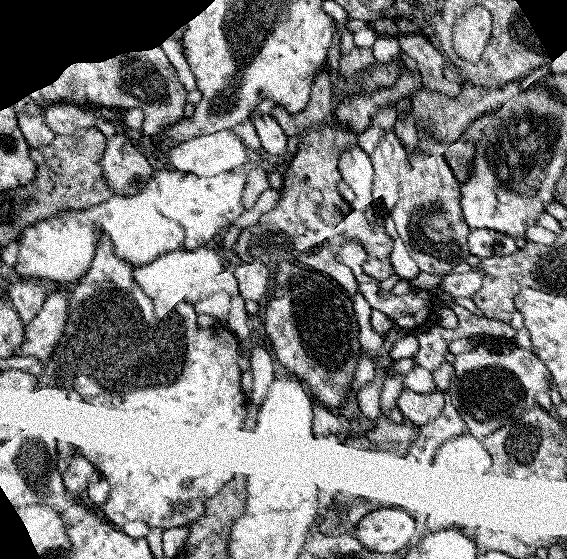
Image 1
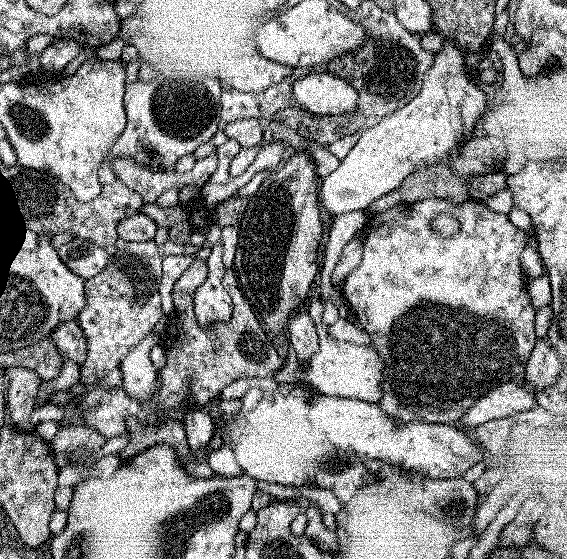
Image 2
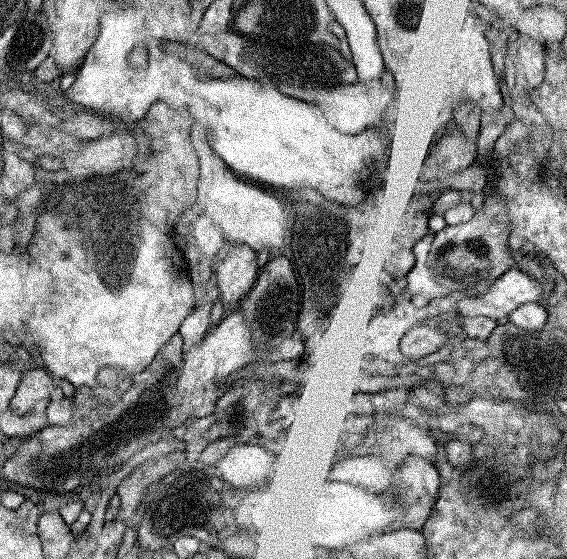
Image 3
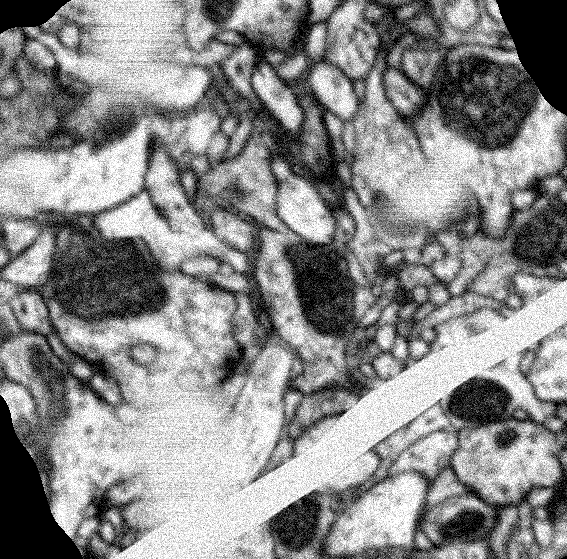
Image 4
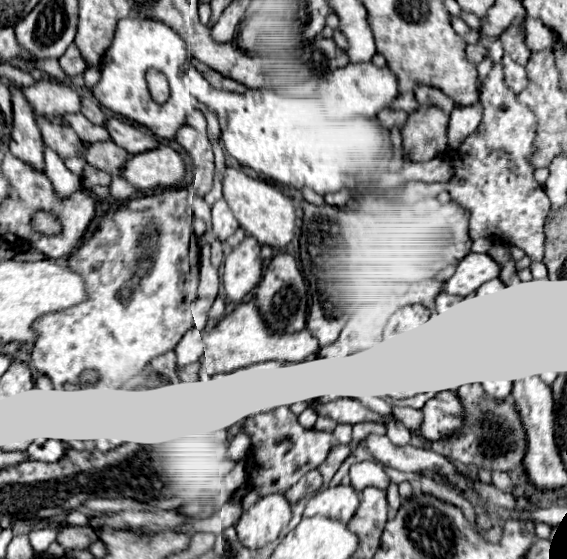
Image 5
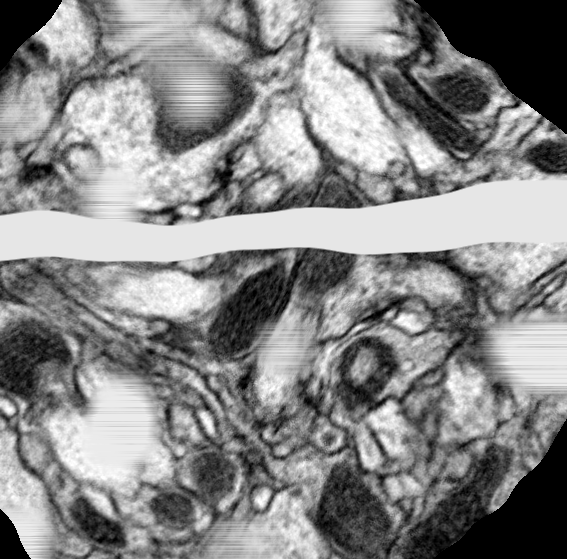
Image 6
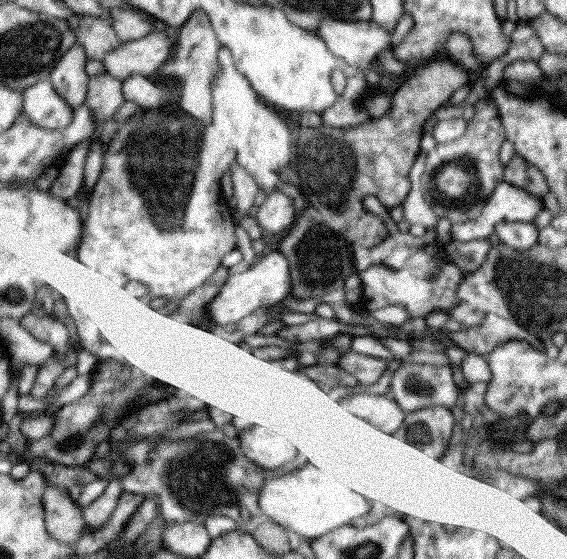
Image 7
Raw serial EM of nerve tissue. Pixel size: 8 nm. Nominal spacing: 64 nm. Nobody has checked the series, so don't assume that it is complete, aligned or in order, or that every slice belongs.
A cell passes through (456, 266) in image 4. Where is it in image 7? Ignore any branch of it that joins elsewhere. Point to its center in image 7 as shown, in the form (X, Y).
(470, 255)

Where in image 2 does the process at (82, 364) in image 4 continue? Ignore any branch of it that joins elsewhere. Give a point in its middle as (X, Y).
(540, 294)

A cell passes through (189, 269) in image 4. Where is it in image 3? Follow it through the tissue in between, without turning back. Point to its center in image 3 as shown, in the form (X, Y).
(210, 239)

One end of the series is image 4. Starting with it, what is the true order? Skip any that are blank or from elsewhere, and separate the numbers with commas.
4, 2, 1, 6, 7, 3, 5

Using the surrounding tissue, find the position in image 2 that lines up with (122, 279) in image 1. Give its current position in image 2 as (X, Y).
(385, 404)

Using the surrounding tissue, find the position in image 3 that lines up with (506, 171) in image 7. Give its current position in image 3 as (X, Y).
(517, 257)

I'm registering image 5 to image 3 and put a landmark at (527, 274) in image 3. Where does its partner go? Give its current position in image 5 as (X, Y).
(489, 253)

